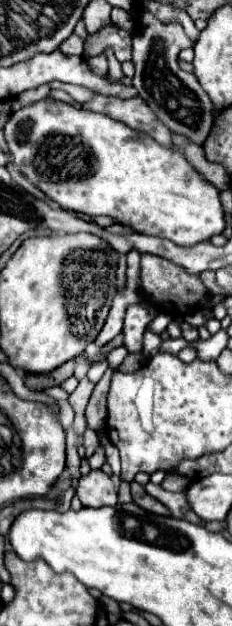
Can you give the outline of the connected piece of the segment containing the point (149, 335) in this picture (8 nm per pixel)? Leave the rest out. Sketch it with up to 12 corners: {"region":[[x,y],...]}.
{"region":[[146,330],[143,354],[155,356],[161,342],[158,334]]}

